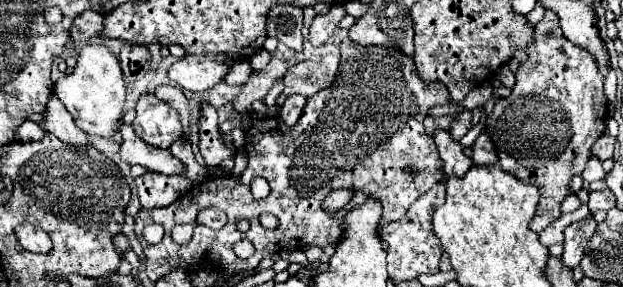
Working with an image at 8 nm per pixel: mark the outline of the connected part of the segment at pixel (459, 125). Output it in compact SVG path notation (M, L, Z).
M461 111L461 113L457 115L457 119L451 123L449 133L451 133L451 137L453 137L455 141L459 141L469 129L471 129L471 113L469 113L469 111Z

